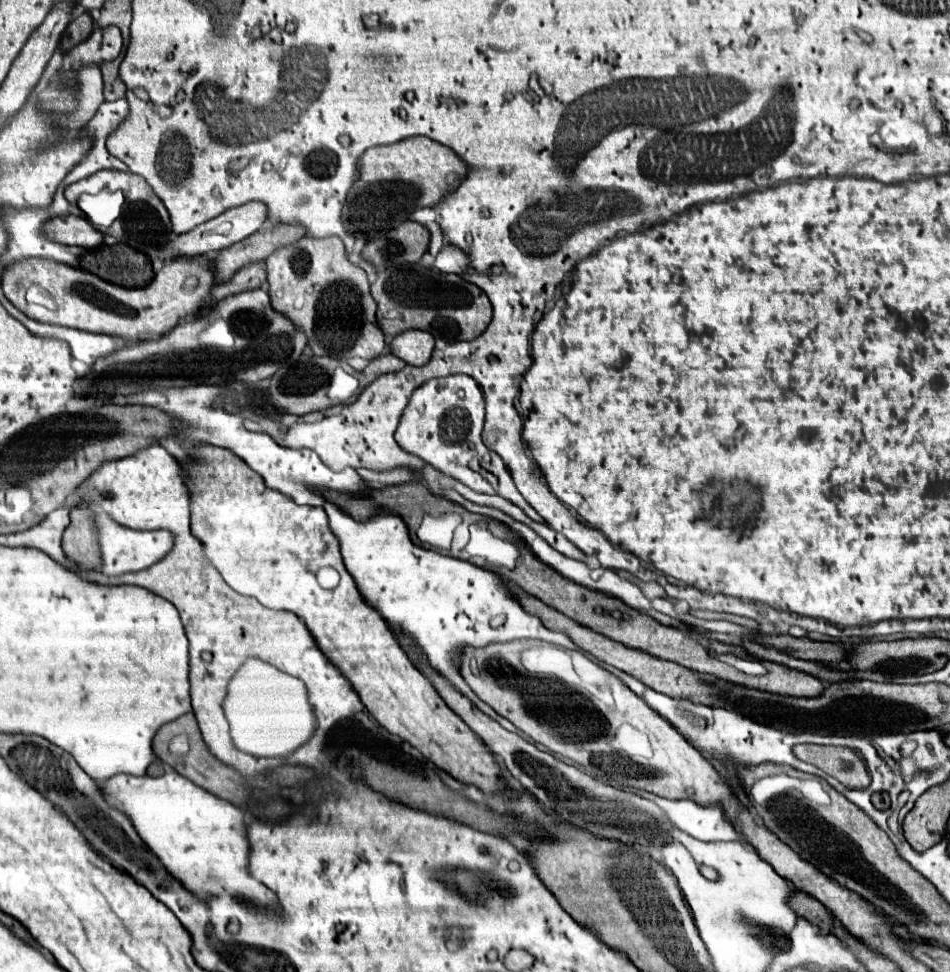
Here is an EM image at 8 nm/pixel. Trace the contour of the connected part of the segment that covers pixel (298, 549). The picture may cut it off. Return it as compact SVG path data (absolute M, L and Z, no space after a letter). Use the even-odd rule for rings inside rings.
M203 444L197 448L197 452L199 460L191 462L187 474L187 486L191 492L191 532L203 542L205 558L219 570L223 580L233 590L257 598L265 608L297 614L311 632L321 652L351 682L367 712L387 732L411 744L431 764L435 764L435 768L447 772L455 780L473 784L483 792L503 792L507 788L507 776L499 760L491 754L483 740L479 740L479 736L443 702L433 684L415 668L415 664L411 664L409 656L399 646L385 620L363 602L355 582L351 580L351 574L343 566L339 540L331 532L323 508L299 506L281 492L267 488L263 480L255 472L251 472L251 468L247 468L247 464L239 460L231 450ZM323 566L335 568L341 576L339 584L333 590L321 588L317 582L317 570Z

